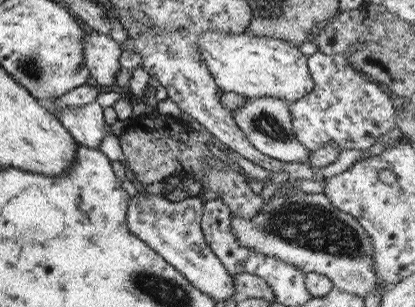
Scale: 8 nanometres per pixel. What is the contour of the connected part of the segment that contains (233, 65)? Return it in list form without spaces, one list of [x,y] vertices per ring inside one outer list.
[[[207,30],[199,34],[199,54],[219,89],[245,98],[273,97],[287,103],[300,100],[314,88],[308,56],[281,38],[255,36],[251,32],[223,34]]]

